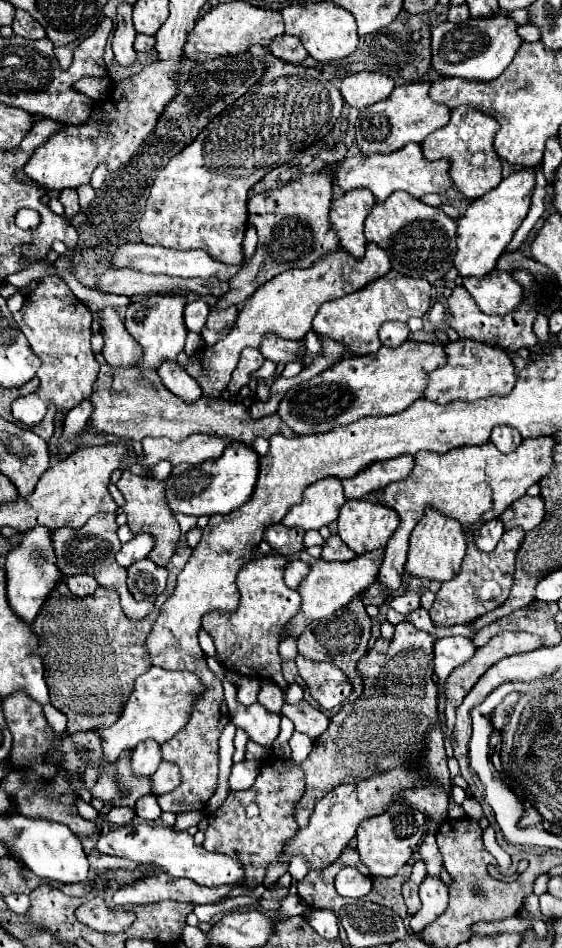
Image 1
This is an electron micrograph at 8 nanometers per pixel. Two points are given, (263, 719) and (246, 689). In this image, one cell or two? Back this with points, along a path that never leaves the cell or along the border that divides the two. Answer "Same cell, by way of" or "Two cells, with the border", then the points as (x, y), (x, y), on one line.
Two cells, with the border (235, 682), (237, 687), (236, 699), (239, 704), (242, 704), (243, 706), (251, 706), (251, 704), (258, 703)

